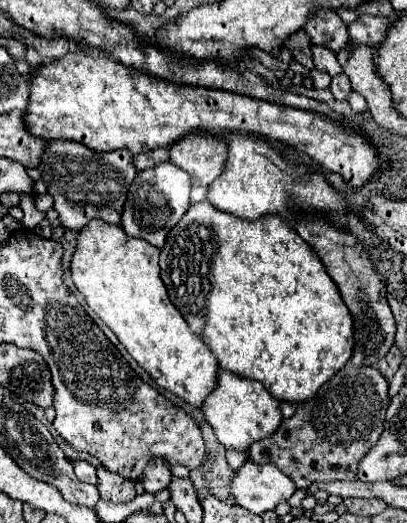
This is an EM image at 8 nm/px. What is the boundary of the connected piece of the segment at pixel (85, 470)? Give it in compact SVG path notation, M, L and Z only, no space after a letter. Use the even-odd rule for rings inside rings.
M85 461L75 463L75 475L77 475L77 479L83 481L83 483L97 485L97 469L95 469L91 463L85 463Z

